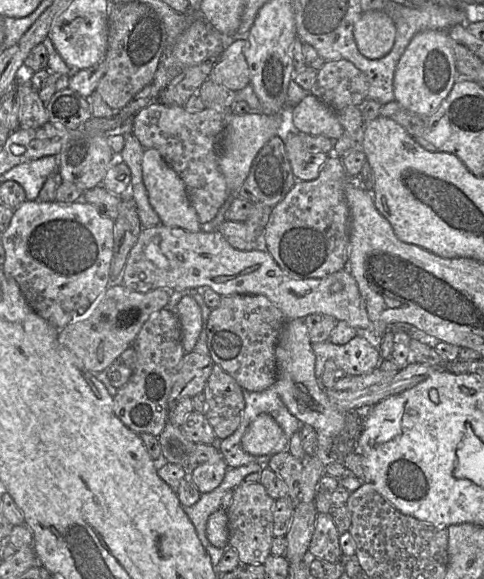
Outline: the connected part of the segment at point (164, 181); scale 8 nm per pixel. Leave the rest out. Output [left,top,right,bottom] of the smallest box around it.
[142,148,202,232]

